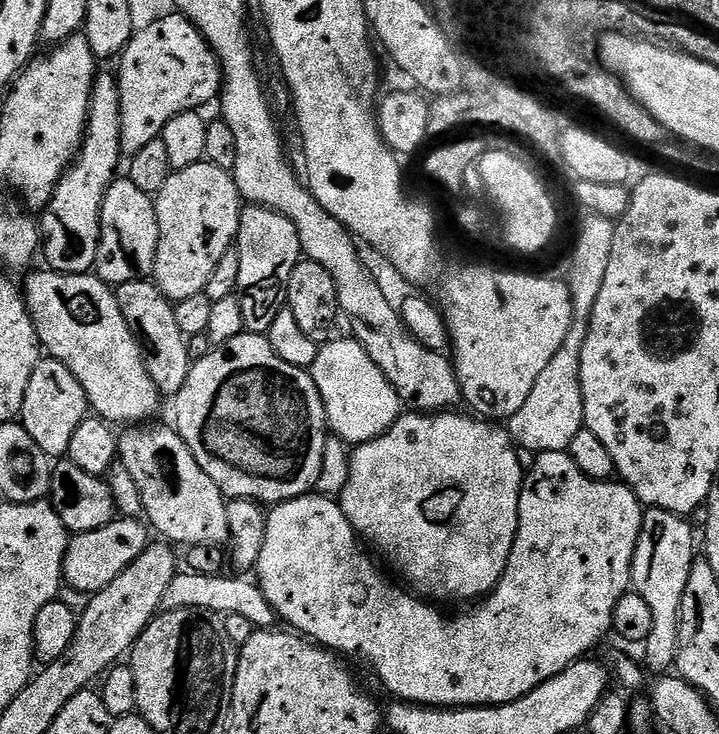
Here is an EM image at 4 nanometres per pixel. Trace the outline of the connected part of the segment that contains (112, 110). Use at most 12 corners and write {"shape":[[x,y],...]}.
{"shape":[[97,75],[80,155],[39,221],[51,271],[95,269],[122,161],[120,86]]}

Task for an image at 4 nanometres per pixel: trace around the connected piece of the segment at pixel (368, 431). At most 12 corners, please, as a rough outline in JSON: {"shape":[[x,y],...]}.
{"shape":[[353,337],[321,345],[310,371],[329,429],[359,446],[402,414]]}

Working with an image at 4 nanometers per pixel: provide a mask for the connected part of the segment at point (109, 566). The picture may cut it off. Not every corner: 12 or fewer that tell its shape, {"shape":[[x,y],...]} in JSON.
{"shape":[[117,518],[75,533],[67,587],[95,594],[147,550],[149,529]]}

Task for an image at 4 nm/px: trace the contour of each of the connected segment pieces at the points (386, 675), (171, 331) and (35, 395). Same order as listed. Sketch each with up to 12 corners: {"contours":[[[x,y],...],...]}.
{"contours":[[[527,469],[493,592],[443,616],[335,499],[267,513],[281,621],[397,701],[529,695],[612,632],[645,509]],[[148,278],[115,289],[161,397],[186,386],[194,356],[173,301]],[[41,358],[19,423],[53,458],[89,419],[86,390]]]}

